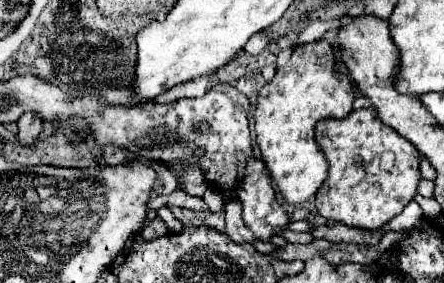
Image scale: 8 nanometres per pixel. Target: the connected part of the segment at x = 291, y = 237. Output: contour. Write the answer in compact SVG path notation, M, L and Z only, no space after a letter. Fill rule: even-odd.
M283 229L281 233L283 233L283 239L285 239L287 243L309 243L309 241L313 239L309 233L295 233L295 231L291 231L291 229Z

